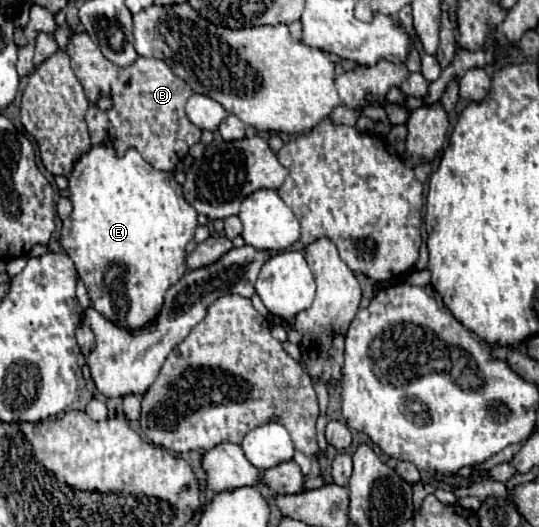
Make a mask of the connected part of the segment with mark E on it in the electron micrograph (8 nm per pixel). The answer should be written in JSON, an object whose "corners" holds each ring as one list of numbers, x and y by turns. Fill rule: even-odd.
{"corners":[[114,138,84,152,76,160,68,182,74,210,62,226,60,242,76,264,78,276,84,282,94,308,112,322,130,330,146,326,146,322,156,318,166,290,186,274,186,244,194,238,198,214,194,214,194,208,182,198,182,186,174,180,172,172,152,168,136,148,128,148,124,156,118,156]]}

